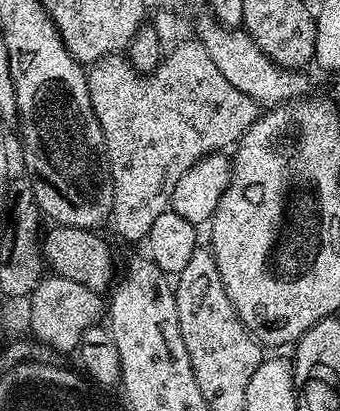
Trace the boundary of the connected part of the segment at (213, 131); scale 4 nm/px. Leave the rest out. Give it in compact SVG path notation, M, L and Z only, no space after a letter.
M201 42L186 43L183 47L175 46L168 57L169 63L160 65L150 74L142 74L136 70L134 64L129 58L123 57L121 54L106 54L98 62L89 68L86 76L86 84L88 85L88 93L92 101L92 109L96 113L96 121L100 121L100 129L104 133L104 141L106 142L106 156L110 159L110 180L112 181L112 189L114 190L114 200L112 201L112 224L114 223L114 231L122 239L134 243L145 240L148 229L152 229L156 217L160 217L160 213L164 213L170 205L170 194L176 185L176 181L180 181L180 177L184 177L184 173L188 173L188 169L192 169L192 165L196 165L204 157L209 155L217 155L225 152L225 147L233 148L238 140L245 135L260 114L259 104L254 102L252 97L248 97L244 93L240 93L240 89L233 87L228 80L225 79L224 73L220 73L220 69L216 69L216 61L212 61L212 57Z

